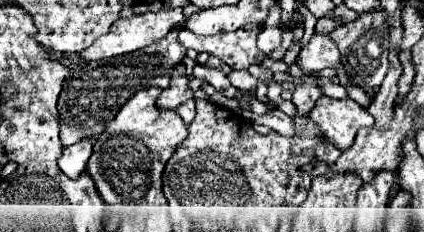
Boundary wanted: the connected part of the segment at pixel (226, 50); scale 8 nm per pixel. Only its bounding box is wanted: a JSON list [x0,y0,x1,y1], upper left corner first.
[179,24,265,70]

